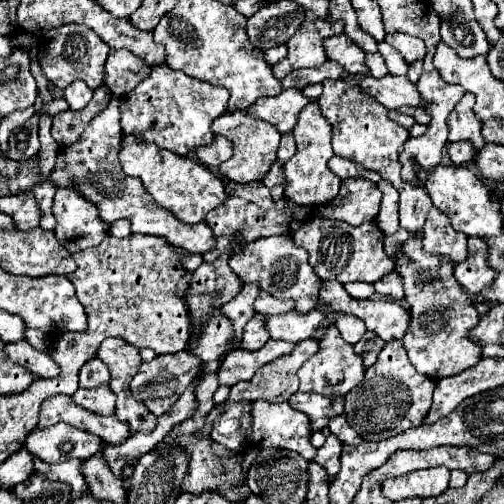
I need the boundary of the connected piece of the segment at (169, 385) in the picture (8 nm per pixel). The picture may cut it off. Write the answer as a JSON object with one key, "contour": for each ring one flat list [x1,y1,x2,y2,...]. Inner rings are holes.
{"contour":[[186,350,176,352,176,354,162,354,162,356,156,356,152,362,144,362,140,366,138,374,132,378,130,390,132,390,134,398,140,400,142,404,146,404,146,408,154,416,162,416,176,404,176,400,182,396,182,392,194,382,198,368,200,368,198,356,190,356]]}

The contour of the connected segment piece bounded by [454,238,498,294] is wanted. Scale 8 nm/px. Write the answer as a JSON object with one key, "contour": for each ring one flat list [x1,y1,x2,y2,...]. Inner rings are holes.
{"contour":[[468,238,468,258,454,268,454,278,472,294,496,280,496,272,486,264,486,242,482,238]]}

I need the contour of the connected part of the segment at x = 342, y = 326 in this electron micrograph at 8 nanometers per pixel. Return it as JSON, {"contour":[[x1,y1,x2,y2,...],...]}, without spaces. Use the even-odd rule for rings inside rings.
{"contour":[[344,314,344,316,340,316,336,320,336,328,340,330,342,338,348,344,356,344,364,336,364,332,366,332,366,326,362,324,362,320,358,320,356,316,348,316,348,314]]}

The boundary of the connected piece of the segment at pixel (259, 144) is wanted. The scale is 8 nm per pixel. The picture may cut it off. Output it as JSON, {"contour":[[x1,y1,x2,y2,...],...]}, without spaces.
{"contour":[[238,110,232,114,228,112,220,118,216,118,212,128,214,128,214,134,226,136,234,144,234,156,230,160,226,160,224,164,220,164,218,172,222,172,228,180,238,182,238,184,260,182,266,176,270,164,276,160,276,152,280,146,280,134,276,132,276,128,268,122,262,122,260,118,250,116,246,110]]}

